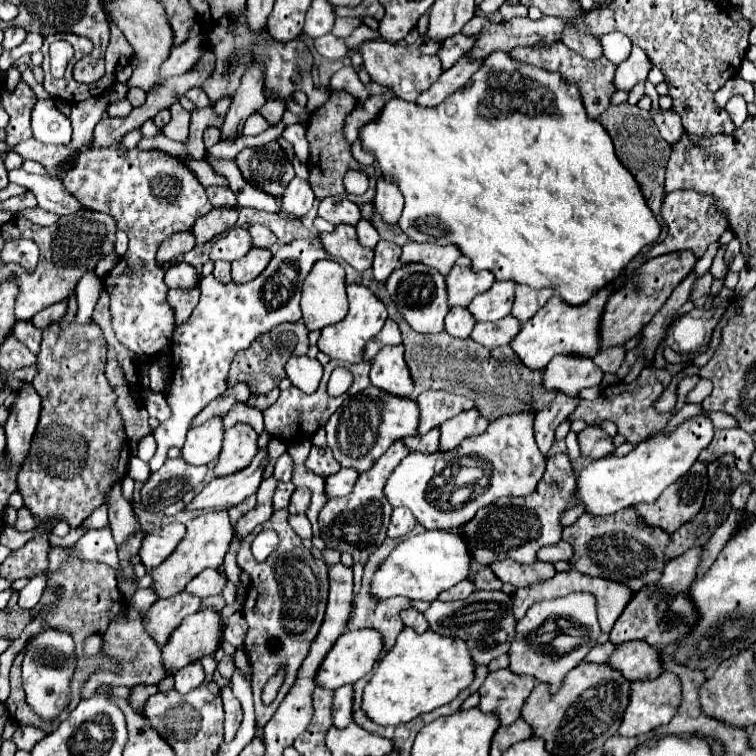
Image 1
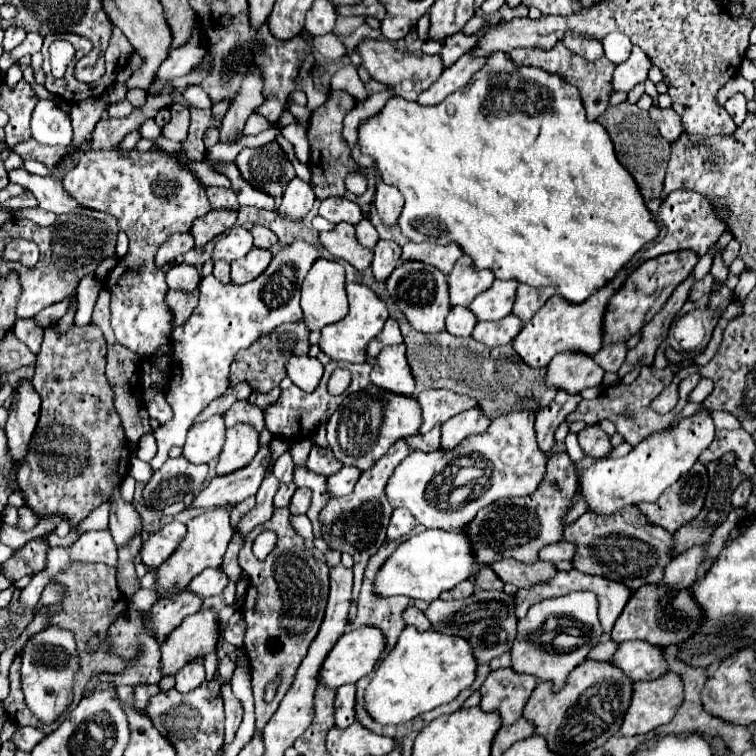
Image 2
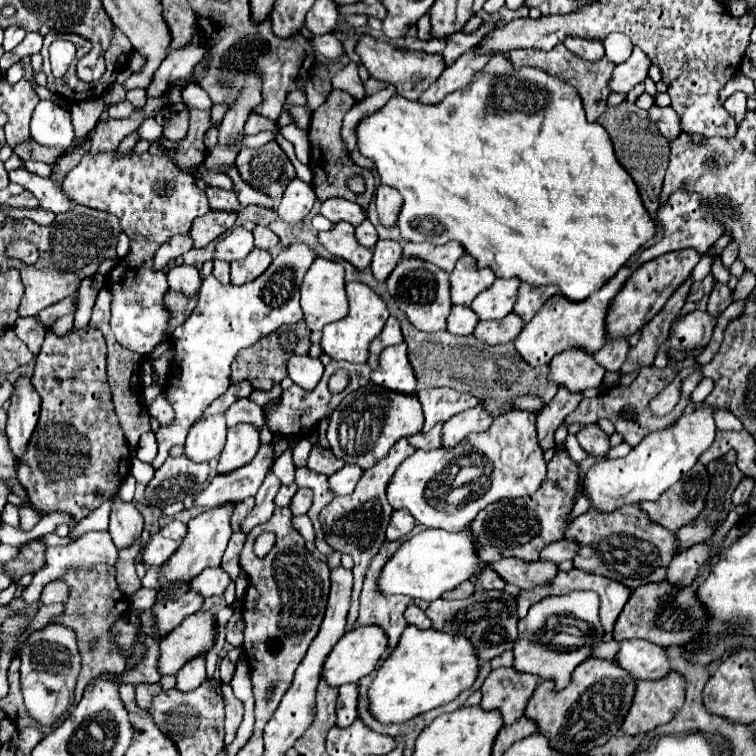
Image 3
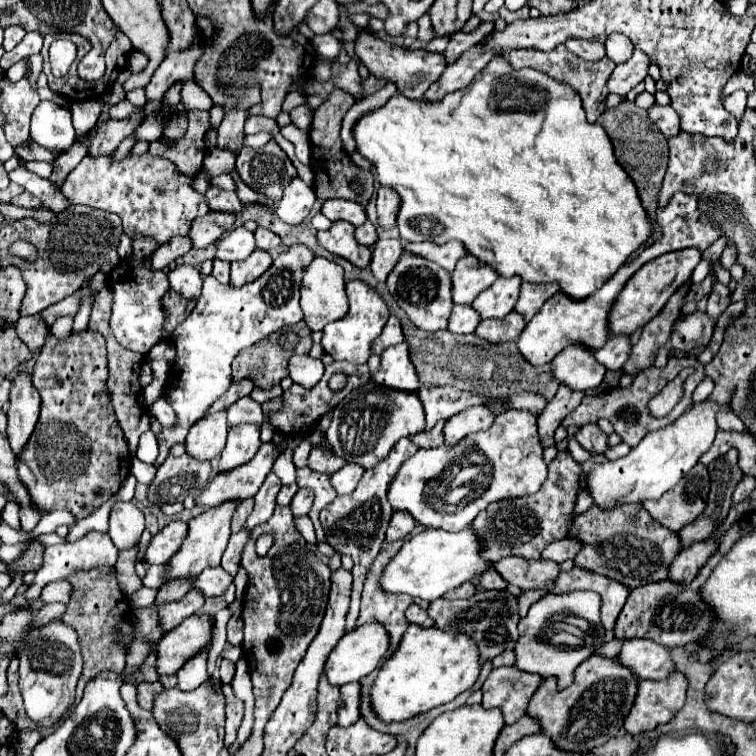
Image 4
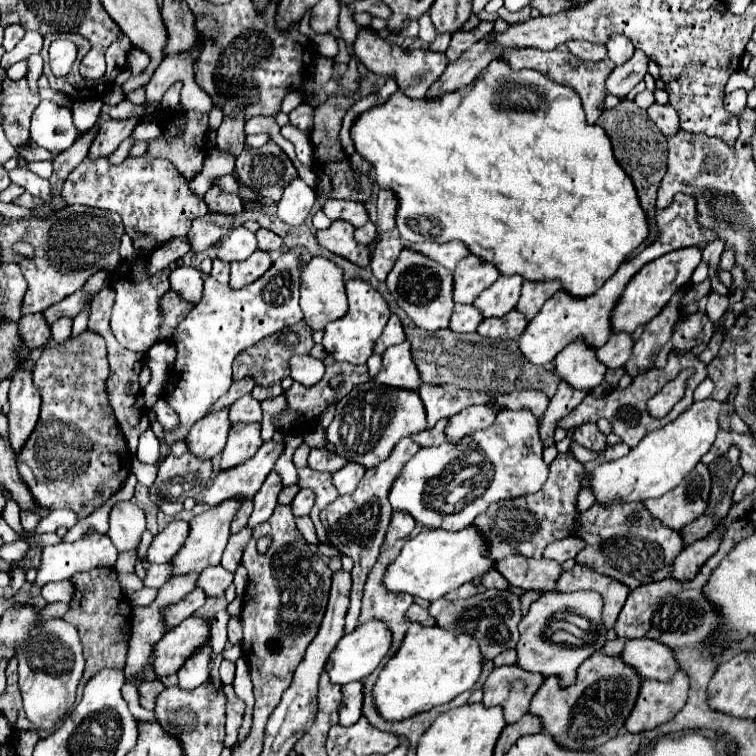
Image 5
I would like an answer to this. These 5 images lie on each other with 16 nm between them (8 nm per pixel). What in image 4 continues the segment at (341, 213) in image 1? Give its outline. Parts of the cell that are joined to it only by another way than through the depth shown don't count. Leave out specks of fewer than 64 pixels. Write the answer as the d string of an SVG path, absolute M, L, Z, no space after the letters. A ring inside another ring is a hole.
M330 198L330 200L326 200L326 202L322 204L320 212L322 212L328 220L332 220L332 222L346 220L346 222L350 222L350 224L354 224L354 226L360 226L360 224L364 224L364 222L368 220L366 210L364 210L360 204L350 202L350 200L342 200L342 198Z

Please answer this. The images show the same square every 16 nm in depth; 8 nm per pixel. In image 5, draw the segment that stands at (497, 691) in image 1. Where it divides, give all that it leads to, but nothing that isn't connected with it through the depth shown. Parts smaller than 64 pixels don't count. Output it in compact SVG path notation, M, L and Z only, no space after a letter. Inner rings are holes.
M516 666L494 668L488 680L484 682L482 704L486 708L502 706L506 722L514 724L528 712L528 704L542 680L544 678L540 674L524 672Z

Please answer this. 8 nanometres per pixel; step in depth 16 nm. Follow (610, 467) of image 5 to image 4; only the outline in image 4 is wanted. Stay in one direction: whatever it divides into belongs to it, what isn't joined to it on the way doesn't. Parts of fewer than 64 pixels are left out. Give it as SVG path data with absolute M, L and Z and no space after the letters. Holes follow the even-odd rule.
M698 402L686 414L682 414L676 422L668 424L662 430L650 432L636 448L630 450L628 456L618 460L598 462L590 472L584 474L586 490L592 496L592 504L604 510L612 510L630 502L656 500L674 484L678 484L700 460L700 456L712 446L716 436L716 412L718 404Z

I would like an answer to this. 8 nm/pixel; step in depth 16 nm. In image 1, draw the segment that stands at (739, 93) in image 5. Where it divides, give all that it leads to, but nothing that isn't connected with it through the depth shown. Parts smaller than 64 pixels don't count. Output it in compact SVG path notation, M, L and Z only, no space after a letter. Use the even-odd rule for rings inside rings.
M734 96L728 104L726 104L726 112L730 114L732 122L736 128L740 128L744 124L744 120L748 118L747 104L742 96Z

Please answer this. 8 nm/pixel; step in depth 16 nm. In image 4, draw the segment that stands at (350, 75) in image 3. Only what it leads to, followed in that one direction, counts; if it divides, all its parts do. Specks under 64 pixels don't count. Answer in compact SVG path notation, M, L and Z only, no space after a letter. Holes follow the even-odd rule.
M351 59L346 69L332 78L338 88L341 88L354 96L362 97L361 77L358 73L358 62Z

